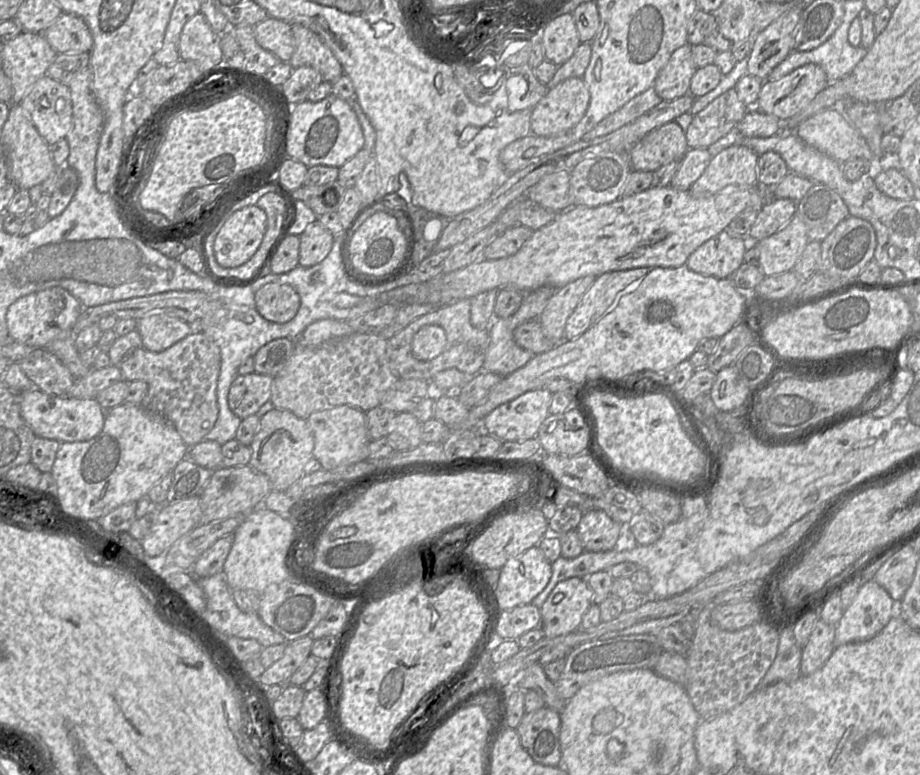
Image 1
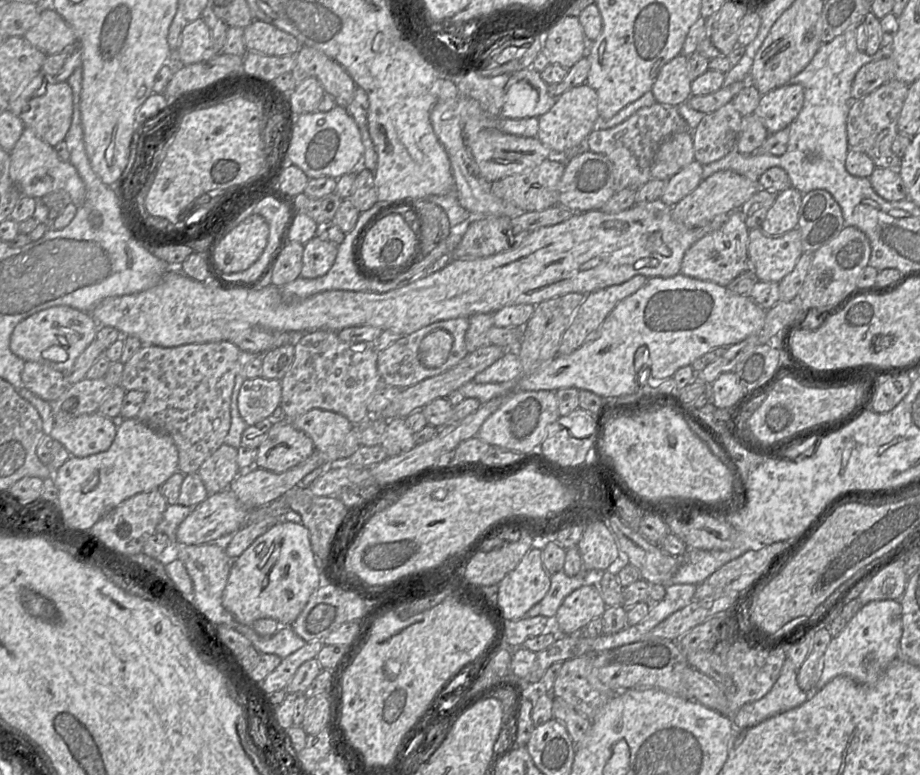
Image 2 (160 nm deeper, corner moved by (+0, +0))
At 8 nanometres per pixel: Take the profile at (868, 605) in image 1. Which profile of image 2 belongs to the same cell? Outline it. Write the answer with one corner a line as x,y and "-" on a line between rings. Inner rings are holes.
878,600
862,606
828,644
815,690
821,689
836,676
846,676
861,685
875,684
888,665
899,657
903,632
901,615
900,600

